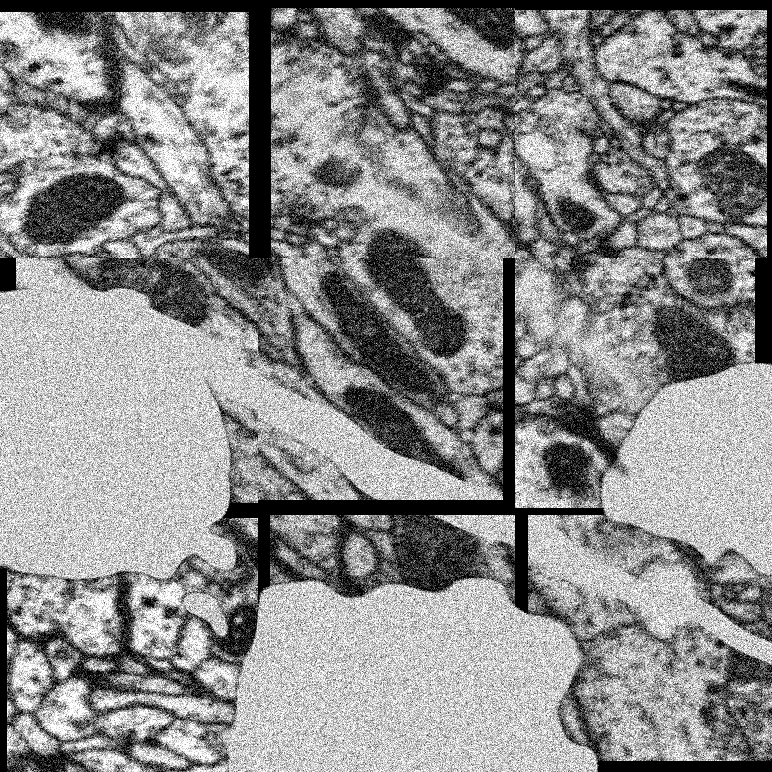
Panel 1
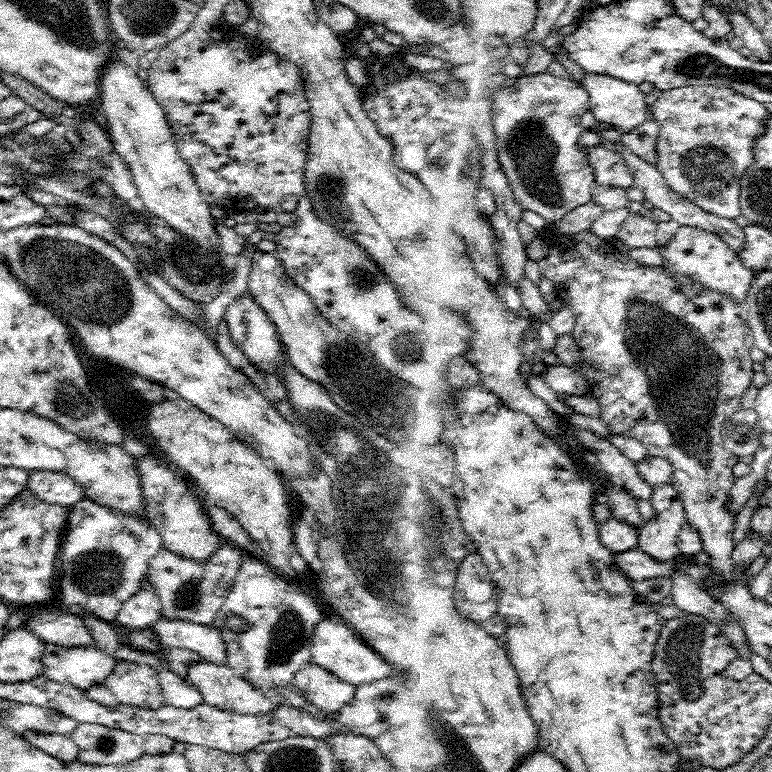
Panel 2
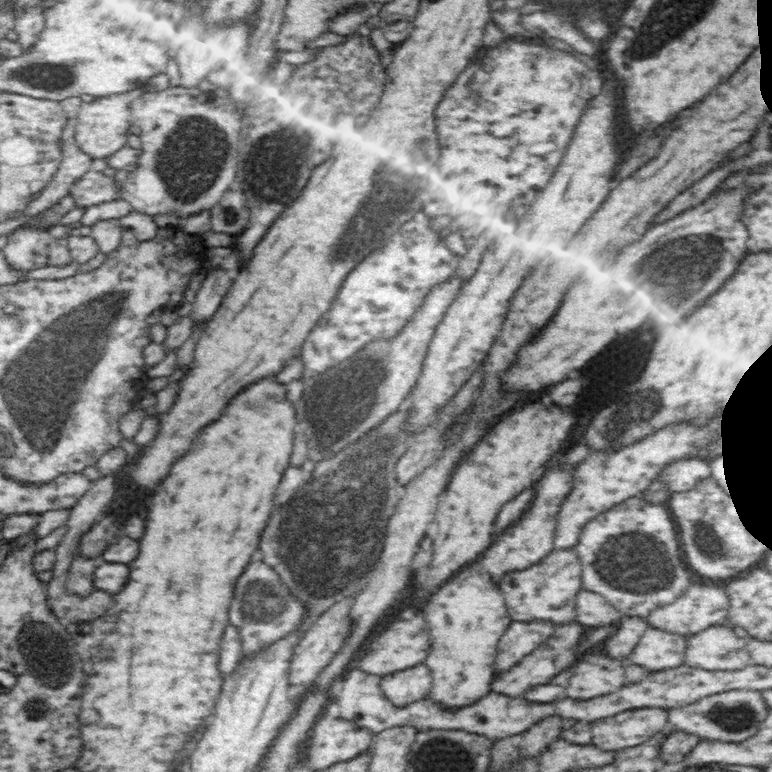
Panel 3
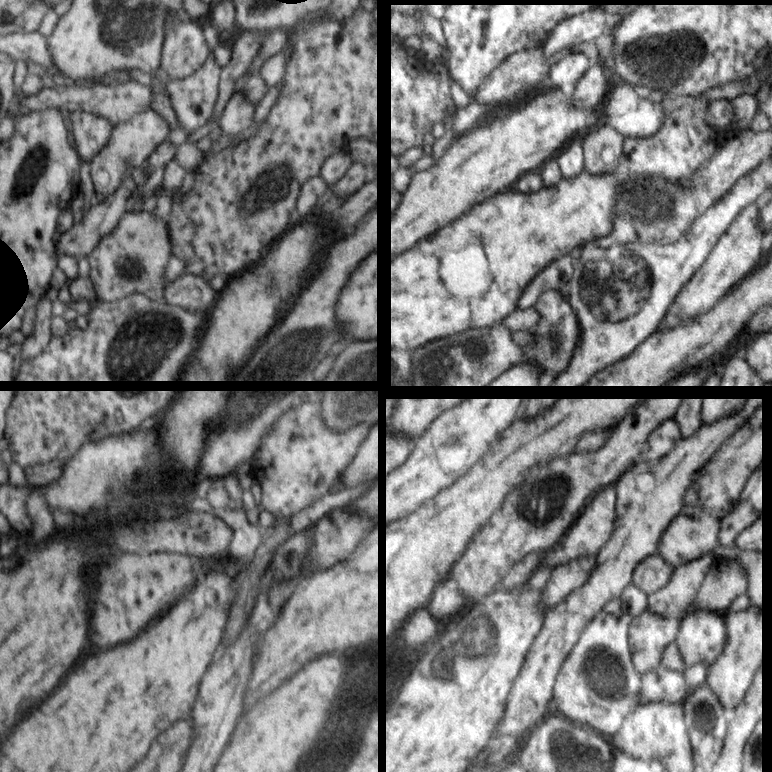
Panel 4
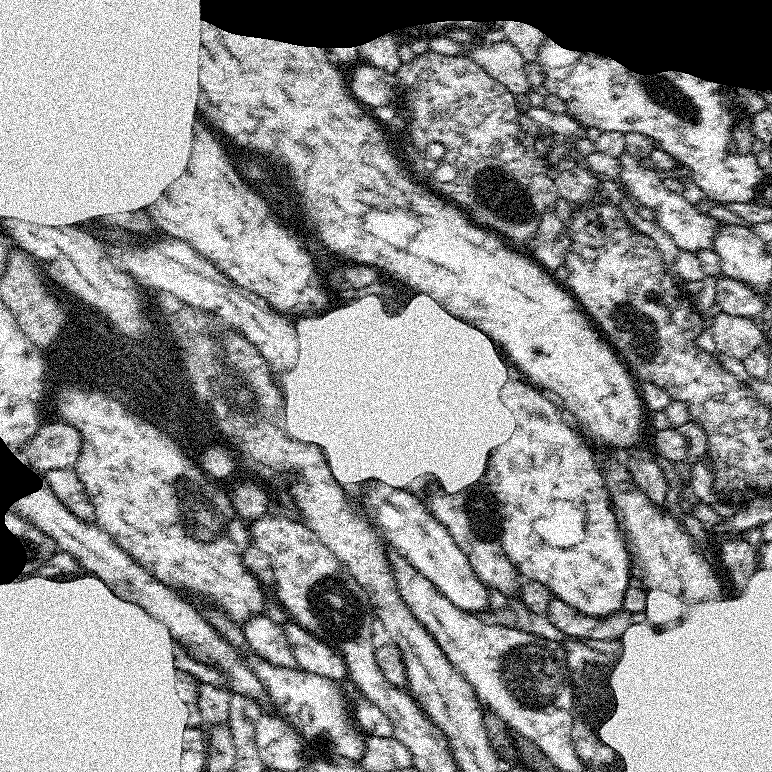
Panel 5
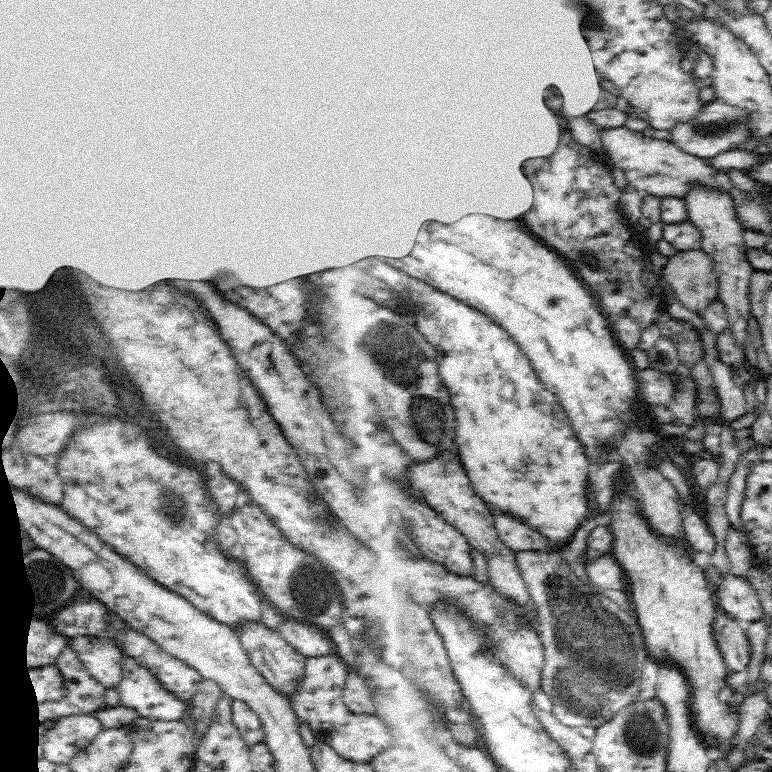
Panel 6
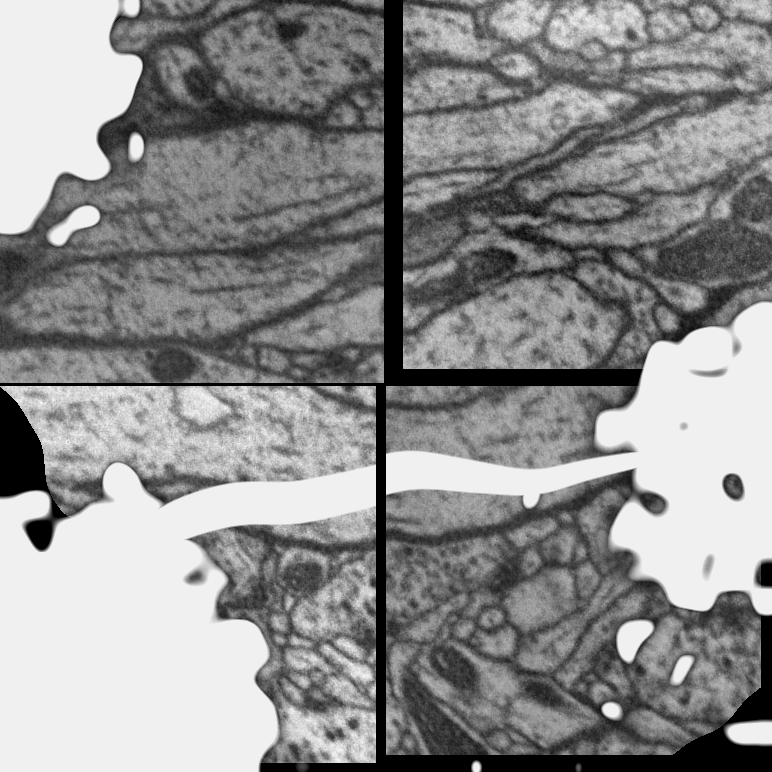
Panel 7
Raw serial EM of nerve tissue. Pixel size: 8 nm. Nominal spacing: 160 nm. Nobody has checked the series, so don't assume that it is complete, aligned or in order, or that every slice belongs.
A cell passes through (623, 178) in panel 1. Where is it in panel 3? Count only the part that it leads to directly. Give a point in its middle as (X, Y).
(93, 188)

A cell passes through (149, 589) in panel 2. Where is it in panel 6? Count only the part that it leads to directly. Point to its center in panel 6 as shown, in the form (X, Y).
(140, 689)

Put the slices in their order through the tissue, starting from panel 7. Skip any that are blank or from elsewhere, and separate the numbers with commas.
7, 6, 5, 4, 3, 2, 1

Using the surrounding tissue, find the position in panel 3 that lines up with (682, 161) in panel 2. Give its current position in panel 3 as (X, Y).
(44, 176)

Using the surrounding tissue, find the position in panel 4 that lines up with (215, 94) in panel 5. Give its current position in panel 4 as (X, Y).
(53, 658)

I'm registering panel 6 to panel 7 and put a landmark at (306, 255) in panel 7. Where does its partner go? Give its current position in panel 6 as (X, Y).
(297, 378)

